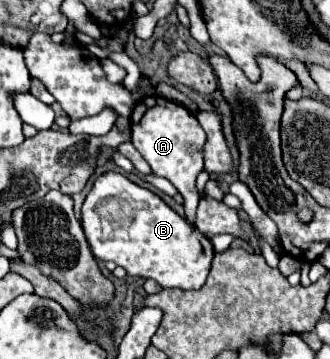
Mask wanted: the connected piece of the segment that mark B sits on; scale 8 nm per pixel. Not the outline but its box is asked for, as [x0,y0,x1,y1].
[81,172,215,290]

